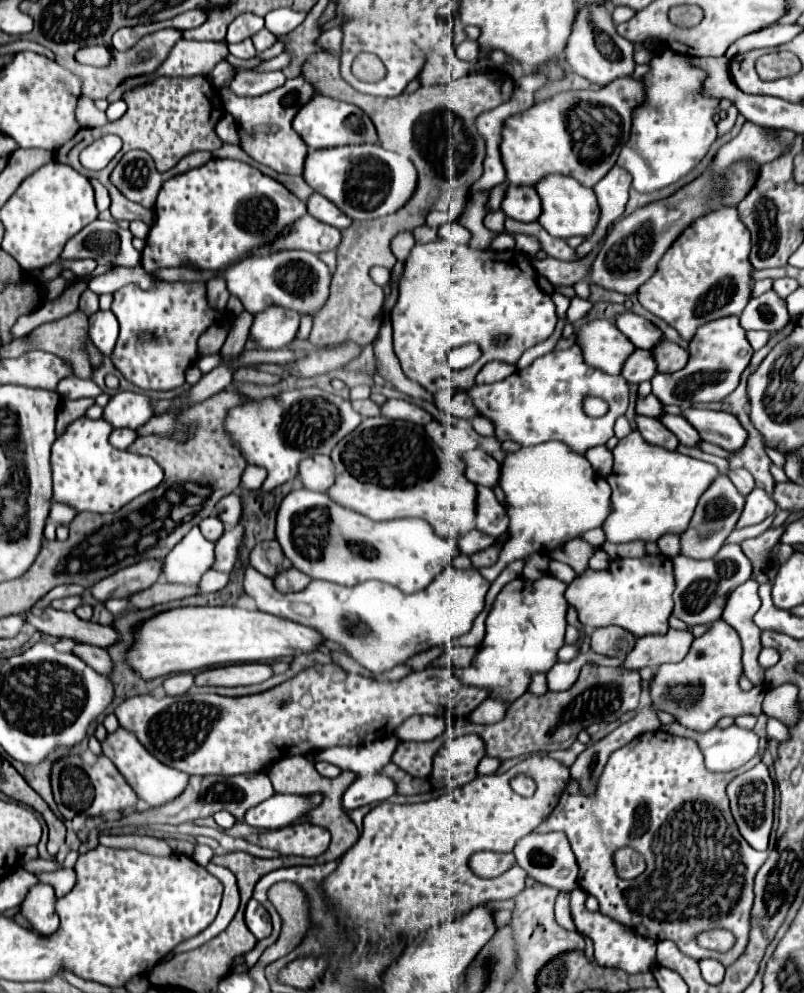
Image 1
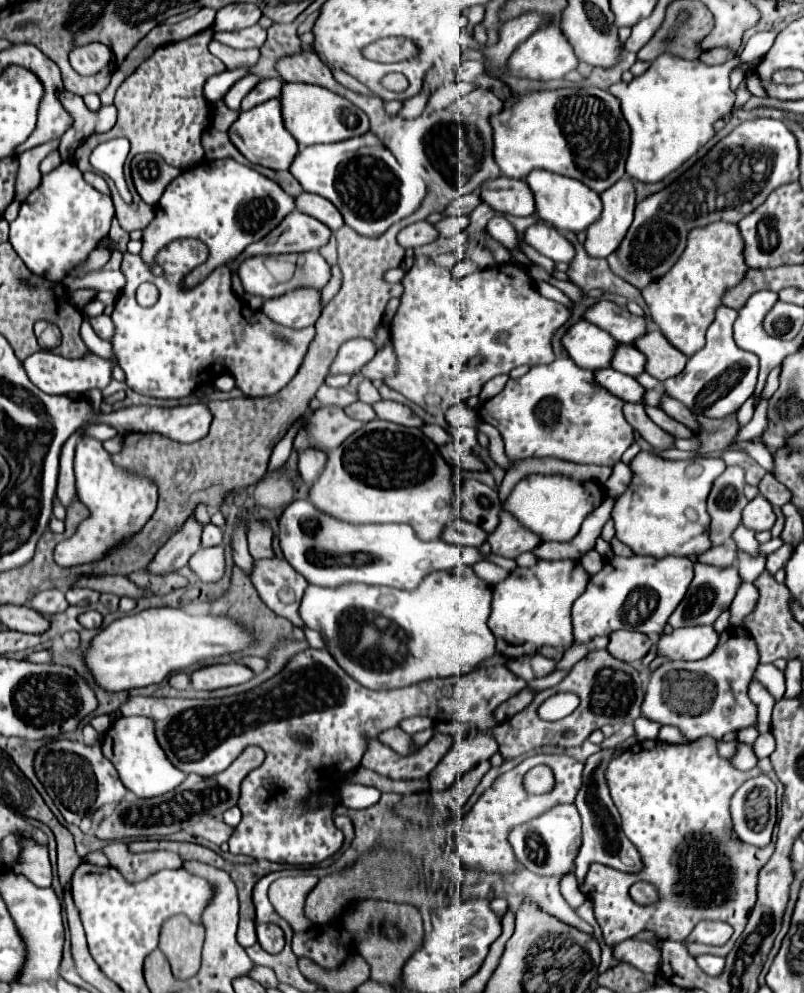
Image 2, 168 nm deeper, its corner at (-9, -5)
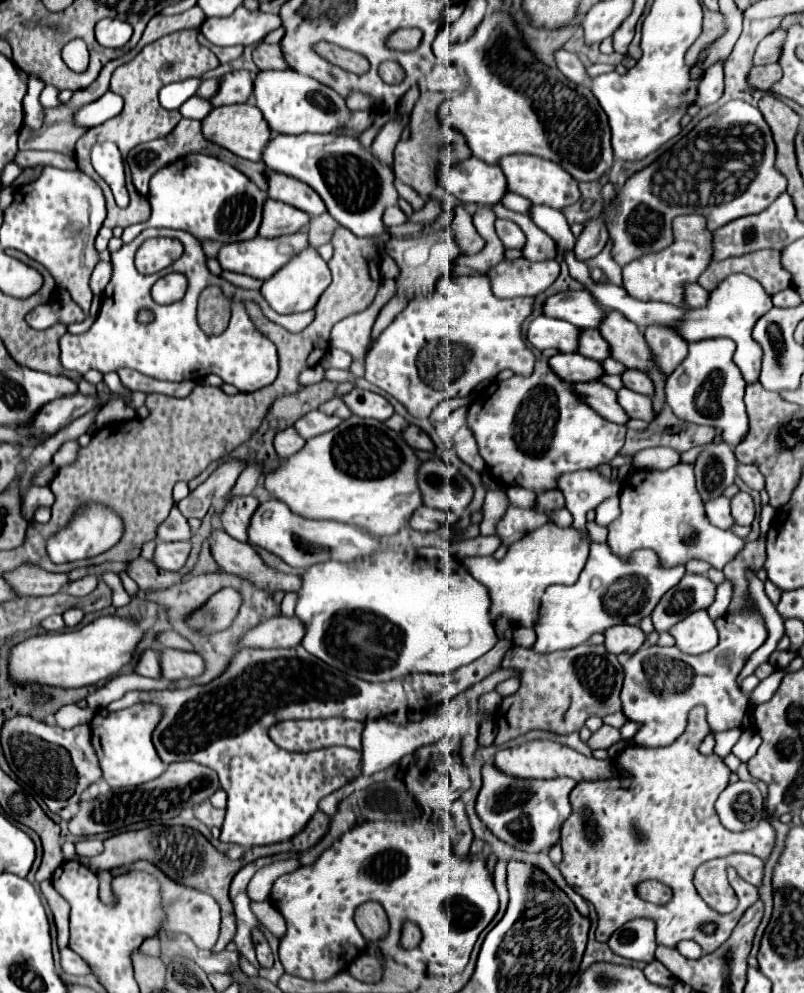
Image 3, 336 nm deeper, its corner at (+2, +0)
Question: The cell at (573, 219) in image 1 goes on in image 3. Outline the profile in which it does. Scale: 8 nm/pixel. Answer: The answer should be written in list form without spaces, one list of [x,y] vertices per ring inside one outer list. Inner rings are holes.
[[[516,153],[516,155],[502,157],[498,161],[498,167],[502,169],[502,173],[508,181],[508,191],[514,191],[514,193],[530,199],[530,203],[534,203],[534,205],[548,205],[552,209],[562,209],[580,199],[576,179],[572,179],[560,165],[556,165],[548,159]]]

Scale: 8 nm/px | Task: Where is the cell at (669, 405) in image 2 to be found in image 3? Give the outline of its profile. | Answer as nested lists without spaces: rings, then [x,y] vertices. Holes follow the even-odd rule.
[[[624,369],[620,379],[624,381],[624,385],[636,393],[644,393],[644,395],[652,395],[654,393],[654,383],[650,381],[650,377],[646,373],[640,373],[640,369]]]

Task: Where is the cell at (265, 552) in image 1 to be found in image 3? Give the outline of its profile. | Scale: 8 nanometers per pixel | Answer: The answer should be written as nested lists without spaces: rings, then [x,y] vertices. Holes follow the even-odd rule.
[[[244,495],[244,497],[230,497],[220,513],[220,521],[222,521],[222,529],[238,539],[238,541],[248,541],[248,523],[252,513],[258,507],[258,499],[252,495]]]

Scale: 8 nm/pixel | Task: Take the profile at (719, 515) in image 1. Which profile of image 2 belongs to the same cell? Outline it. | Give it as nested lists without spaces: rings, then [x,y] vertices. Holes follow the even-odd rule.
[[[729,466],[713,482],[713,490],[707,498],[707,512],[711,516],[709,538],[713,546],[721,546],[731,540],[735,526],[741,524],[741,512],[749,502],[743,494],[743,486],[745,478],[739,466]]]

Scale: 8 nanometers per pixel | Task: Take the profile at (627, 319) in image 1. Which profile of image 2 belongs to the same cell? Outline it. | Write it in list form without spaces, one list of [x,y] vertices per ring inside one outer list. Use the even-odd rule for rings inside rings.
[[[601,300],[589,308],[585,320],[607,330],[621,344],[635,344],[635,338],[647,334],[647,322],[643,316],[635,316],[627,308],[607,300]]]

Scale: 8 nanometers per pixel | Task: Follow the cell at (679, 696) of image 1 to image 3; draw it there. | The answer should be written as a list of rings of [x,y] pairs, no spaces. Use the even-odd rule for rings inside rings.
[[[748,599],[742,611],[726,613],[718,619],[720,643],[704,655],[686,655],[678,647],[646,647],[636,651],[624,665],[622,713],[628,721],[640,723],[634,743],[642,747],[666,747],[674,743],[686,729],[688,711],[694,705],[704,705],[708,711],[710,729],[728,731],[740,729],[748,711],[748,697],[738,689],[736,677],[748,657],[766,641],[768,629],[758,605]]]

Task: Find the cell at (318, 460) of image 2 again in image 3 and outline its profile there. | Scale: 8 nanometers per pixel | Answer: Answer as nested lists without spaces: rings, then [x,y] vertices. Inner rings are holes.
[[[288,427],[284,431],[278,431],[276,437],[274,437],[274,449],[276,453],[284,459],[284,457],[290,457],[294,455],[296,451],[300,451],[304,447],[304,439],[294,431],[294,427]]]

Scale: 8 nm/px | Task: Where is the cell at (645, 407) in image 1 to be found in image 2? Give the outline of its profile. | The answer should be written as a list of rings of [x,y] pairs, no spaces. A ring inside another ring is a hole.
[[[607,368],[607,370],[597,370],[595,372],[595,380],[603,388],[607,388],[613,396],[617,396],[617,398],[621,398],[625,402],[645,404],[643,402],[643,394],[645,394],[643,386],[635,378],[631,378],[627,374],[619,374],[617,370]]]

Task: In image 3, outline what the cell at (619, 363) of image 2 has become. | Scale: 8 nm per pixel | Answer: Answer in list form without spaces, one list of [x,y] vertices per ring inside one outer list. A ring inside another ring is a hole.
[[[582,329],[580,331],[580,341],[578,341],[576,351],[584,357],[594,359],[594,361],[602,361],[602,359],[610,357],[610,349],[608,349],[606,341],[602,339],[600,331],[596,331],[596,329]]]

